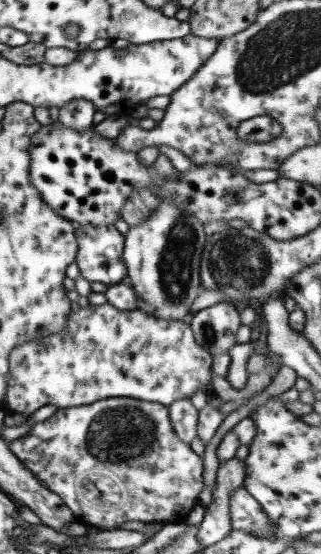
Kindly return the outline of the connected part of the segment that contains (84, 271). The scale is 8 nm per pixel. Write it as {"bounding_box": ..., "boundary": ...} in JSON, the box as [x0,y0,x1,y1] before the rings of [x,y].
{"bounding_box":[75,224,127,286],"boundary":[[[114,224],[96,227],[75,226],[76,243],[78,243],[77,257],[75,264],[79,267],[81,276],[86,281],[100,281],[107,286],[125,281],[127,277],[127,267],[123,260],[123,249],[125,245],[125,235],[117,231]]]}

